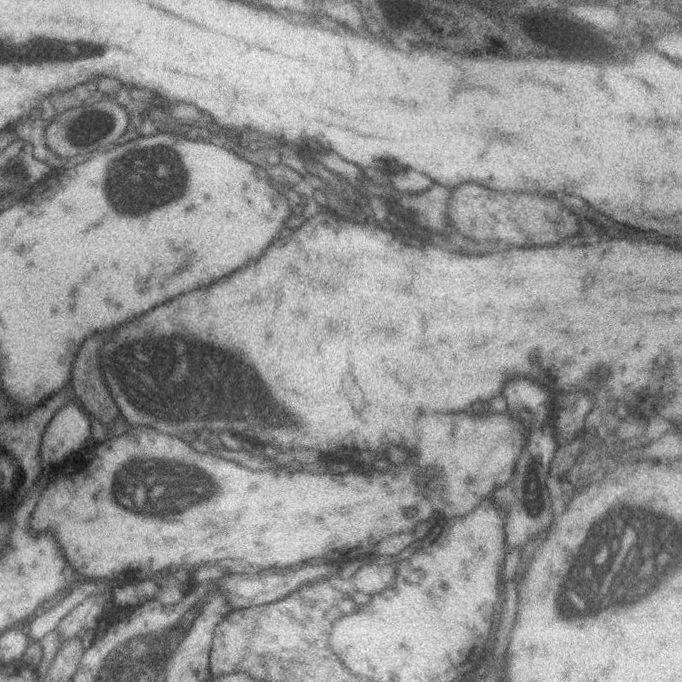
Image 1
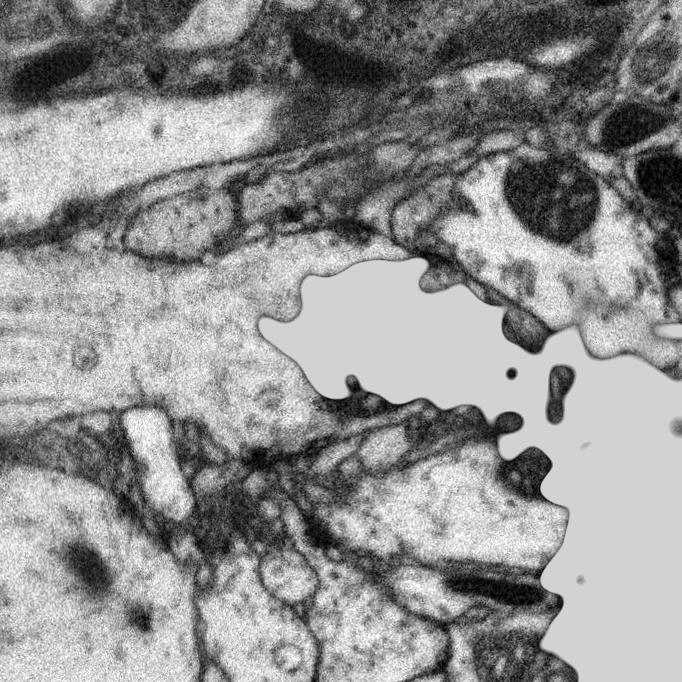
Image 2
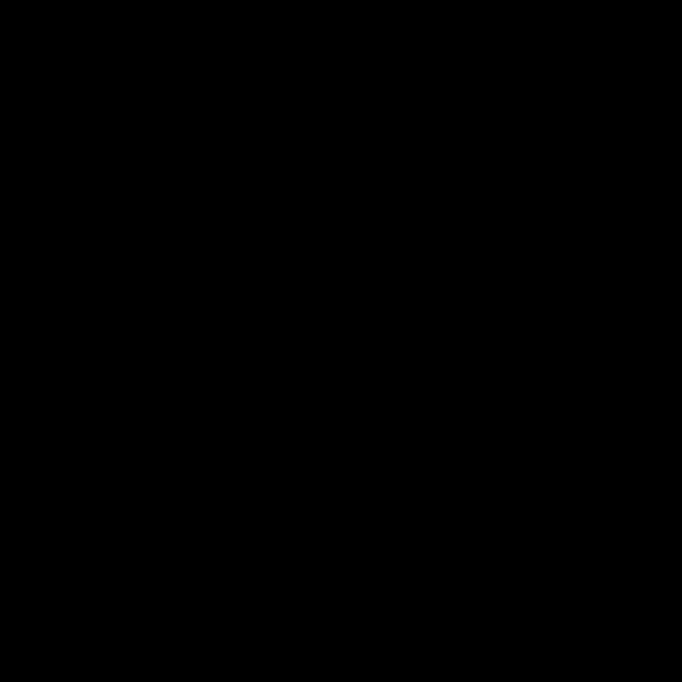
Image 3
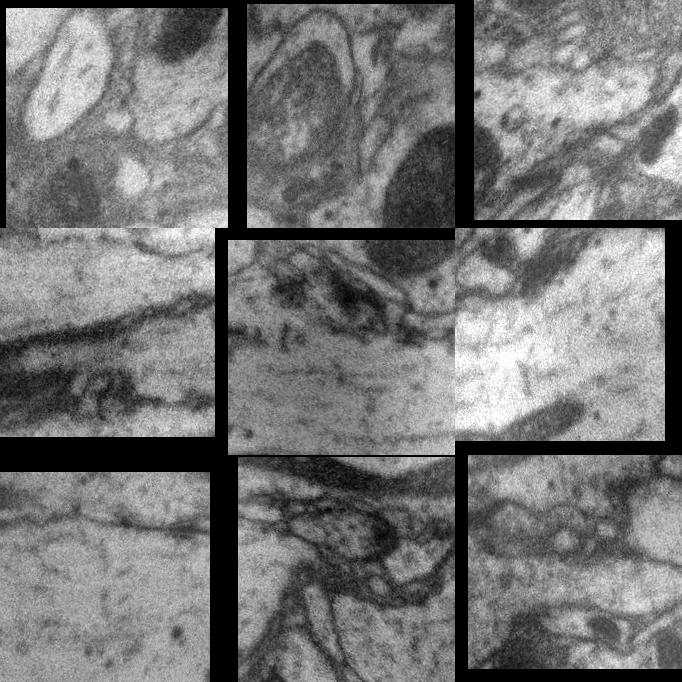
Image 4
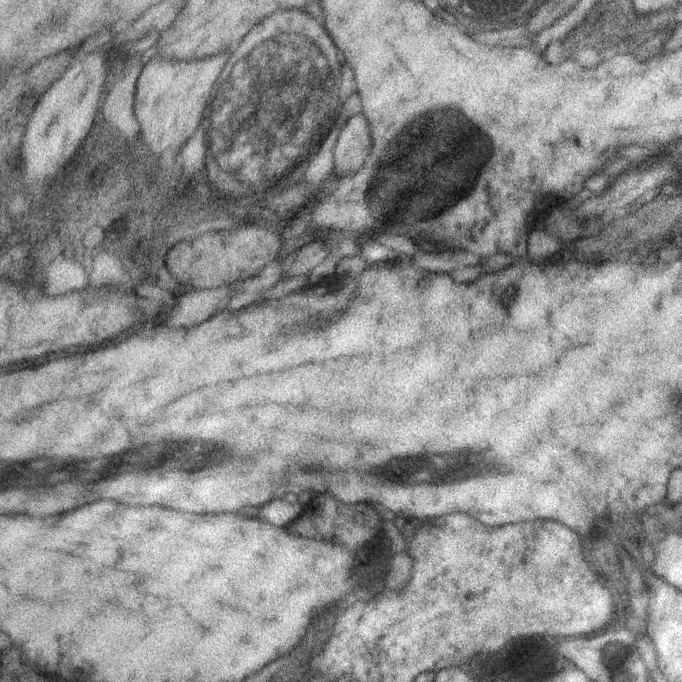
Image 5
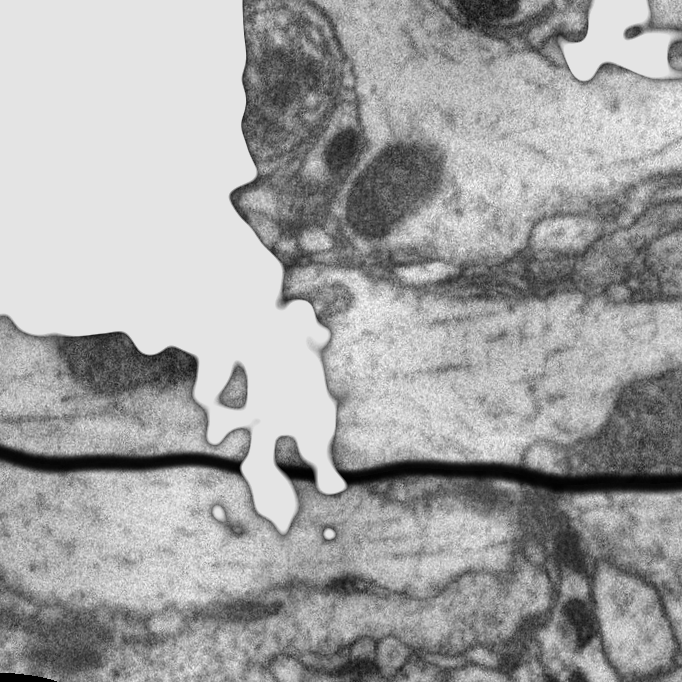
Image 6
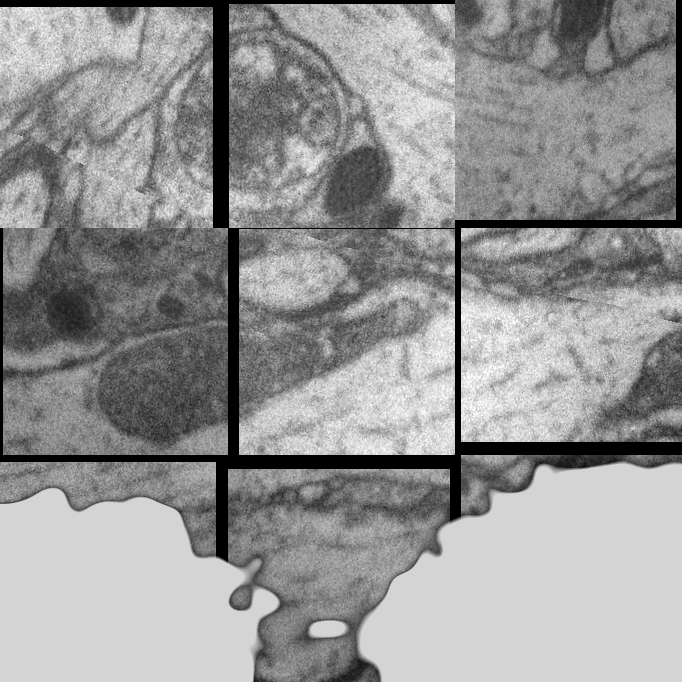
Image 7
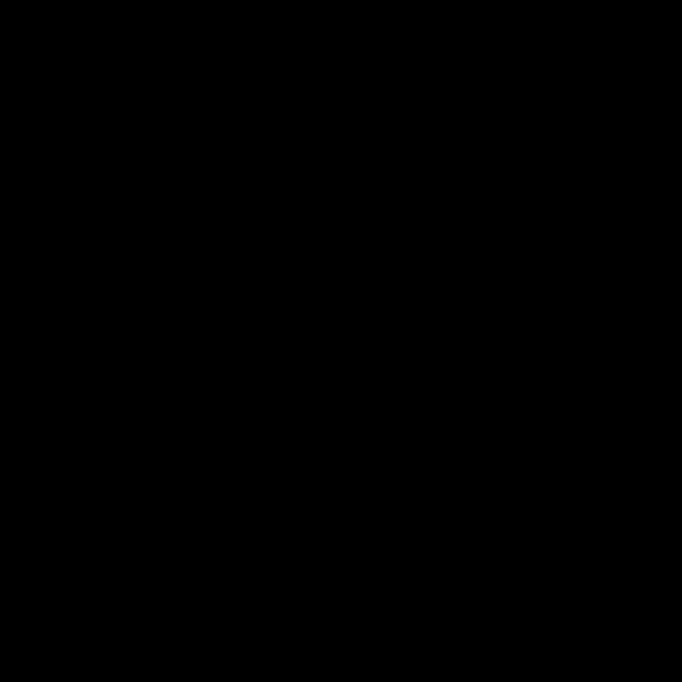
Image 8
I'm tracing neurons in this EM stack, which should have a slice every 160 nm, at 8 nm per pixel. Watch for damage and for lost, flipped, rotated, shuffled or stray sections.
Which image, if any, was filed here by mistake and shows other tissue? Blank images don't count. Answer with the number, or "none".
none

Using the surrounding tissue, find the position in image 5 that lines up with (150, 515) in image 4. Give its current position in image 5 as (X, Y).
(178, 496)

